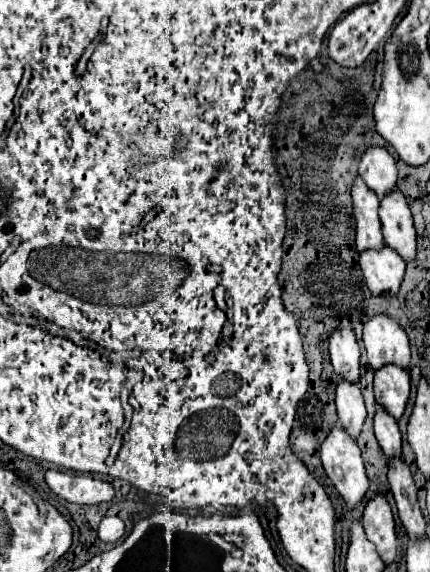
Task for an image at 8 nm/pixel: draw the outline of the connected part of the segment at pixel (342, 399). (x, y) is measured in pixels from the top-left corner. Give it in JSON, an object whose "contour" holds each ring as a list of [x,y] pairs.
{"contour":[[[339,380],[335,404],[337,404],[337,414],[339,414],[341,426],[345,428],[345,432],[349,436],[353,436],[357,440],[363,430],[365,418],[367,418],[367,410],[365,410],[359,386]]]}

